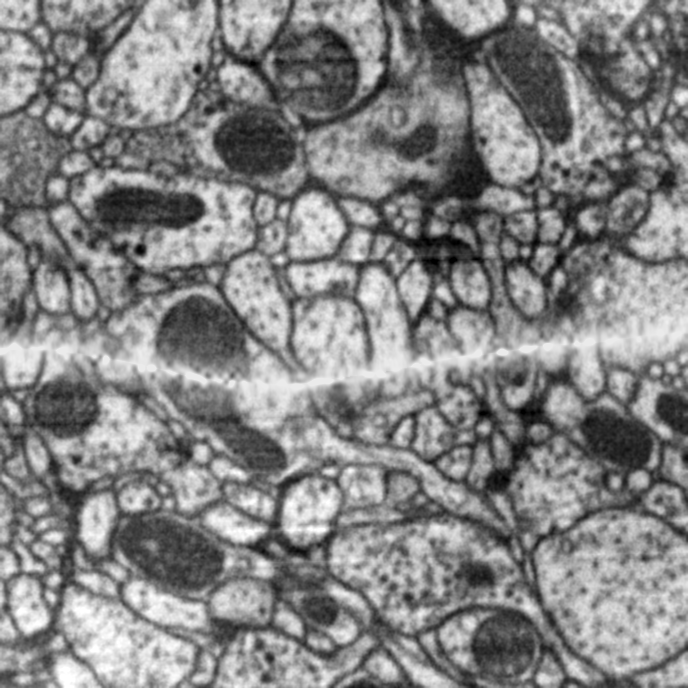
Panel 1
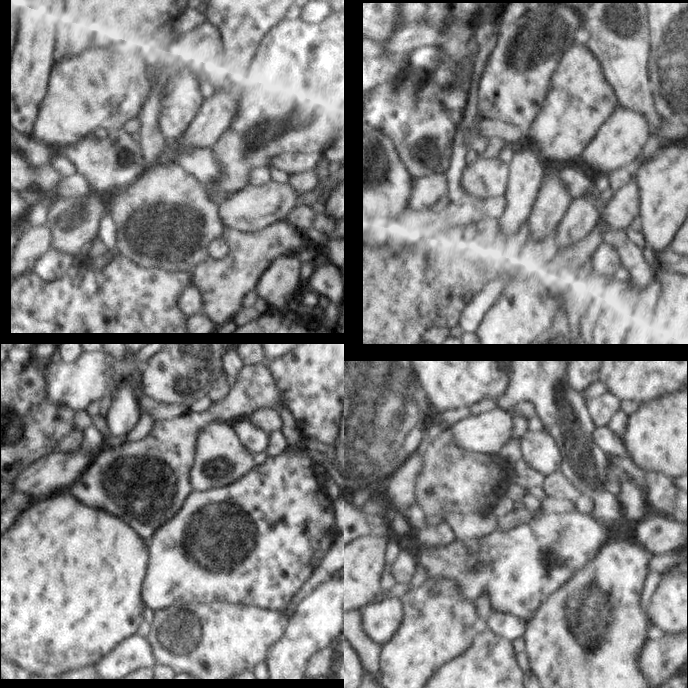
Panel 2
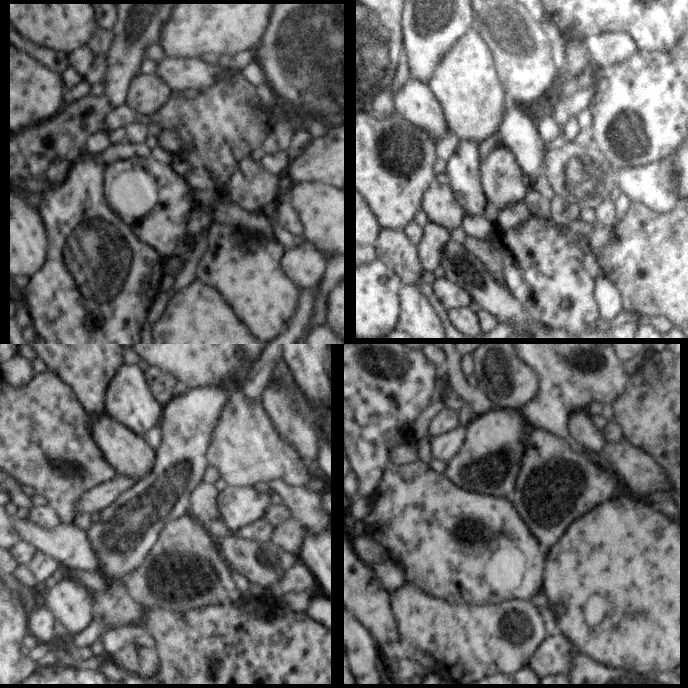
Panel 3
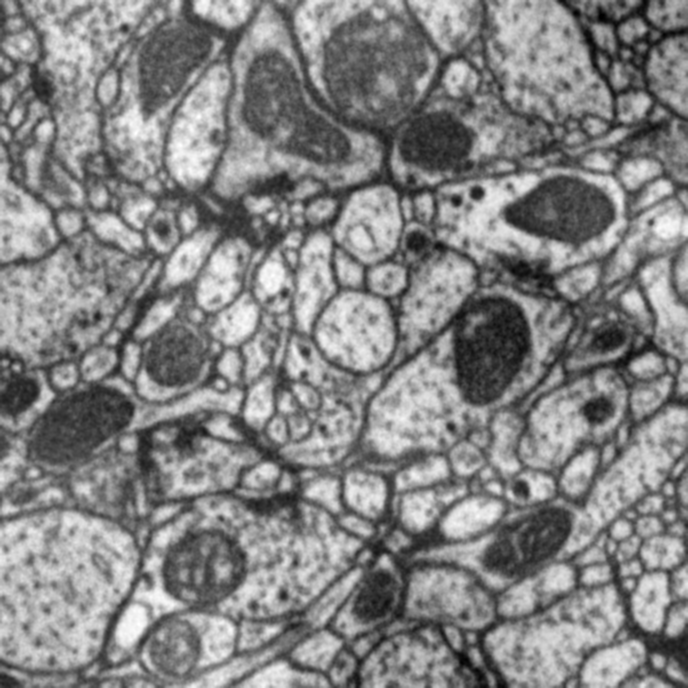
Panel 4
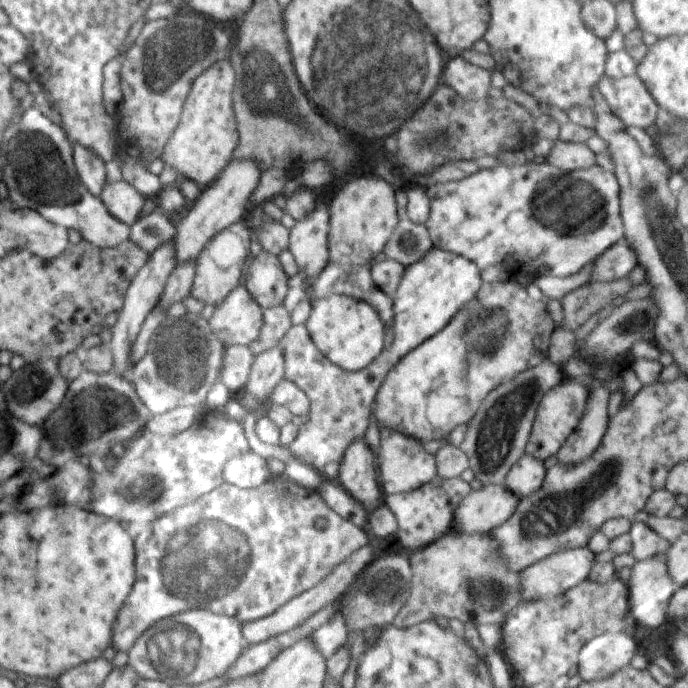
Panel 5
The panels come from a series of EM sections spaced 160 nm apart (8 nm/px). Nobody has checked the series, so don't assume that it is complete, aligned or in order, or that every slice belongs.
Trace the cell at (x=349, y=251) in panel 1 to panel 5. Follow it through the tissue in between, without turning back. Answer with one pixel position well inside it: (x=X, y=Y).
(x=336, y=280)

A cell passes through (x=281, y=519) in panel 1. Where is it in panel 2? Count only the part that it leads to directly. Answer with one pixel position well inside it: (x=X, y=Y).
(x=33, y=57)

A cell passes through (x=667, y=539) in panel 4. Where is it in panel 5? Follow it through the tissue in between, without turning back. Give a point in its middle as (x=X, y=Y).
(x=645, y=544)

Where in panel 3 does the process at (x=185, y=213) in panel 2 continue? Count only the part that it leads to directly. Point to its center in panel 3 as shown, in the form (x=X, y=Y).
(x=184, y=573)

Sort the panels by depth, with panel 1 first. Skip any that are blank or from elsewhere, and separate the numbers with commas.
1, 4, 5, 2, 3

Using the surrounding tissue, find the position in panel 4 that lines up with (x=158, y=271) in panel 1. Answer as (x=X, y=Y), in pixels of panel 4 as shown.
(x=538, y=271)

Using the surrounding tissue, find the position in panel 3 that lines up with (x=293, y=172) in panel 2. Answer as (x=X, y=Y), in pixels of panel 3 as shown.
(x=57, y=520)

